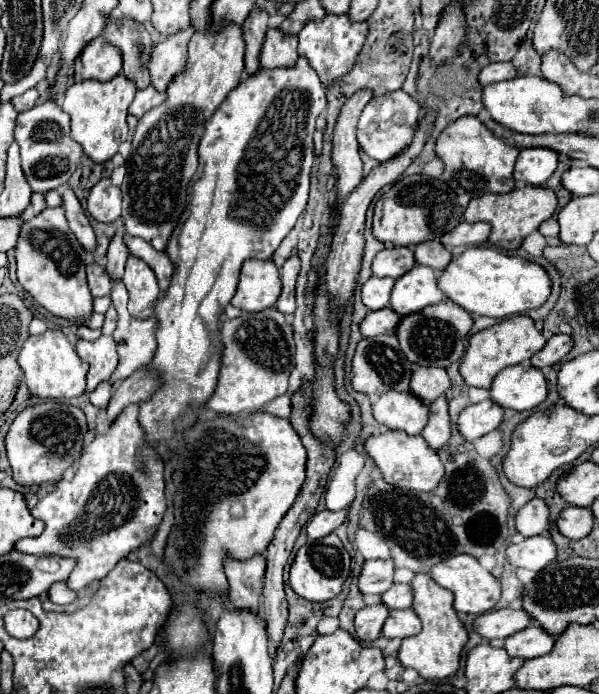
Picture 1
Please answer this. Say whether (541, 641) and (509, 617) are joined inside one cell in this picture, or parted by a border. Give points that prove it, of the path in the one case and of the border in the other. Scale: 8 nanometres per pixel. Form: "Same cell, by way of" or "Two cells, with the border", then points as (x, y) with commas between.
Two cells, with the border (506, 638), (516, 634), (516, 632), (520, 632), (520, 630), (524, 630), (532, 622)

